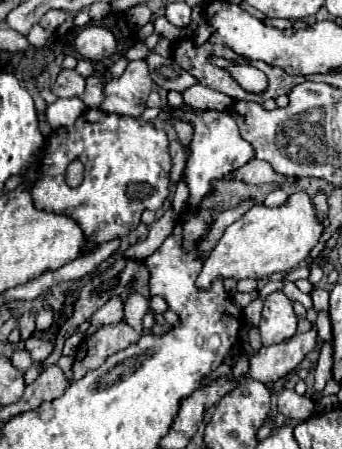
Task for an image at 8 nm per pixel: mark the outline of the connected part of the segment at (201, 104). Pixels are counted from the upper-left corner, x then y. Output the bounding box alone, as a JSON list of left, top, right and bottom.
[183,84,233,110]

